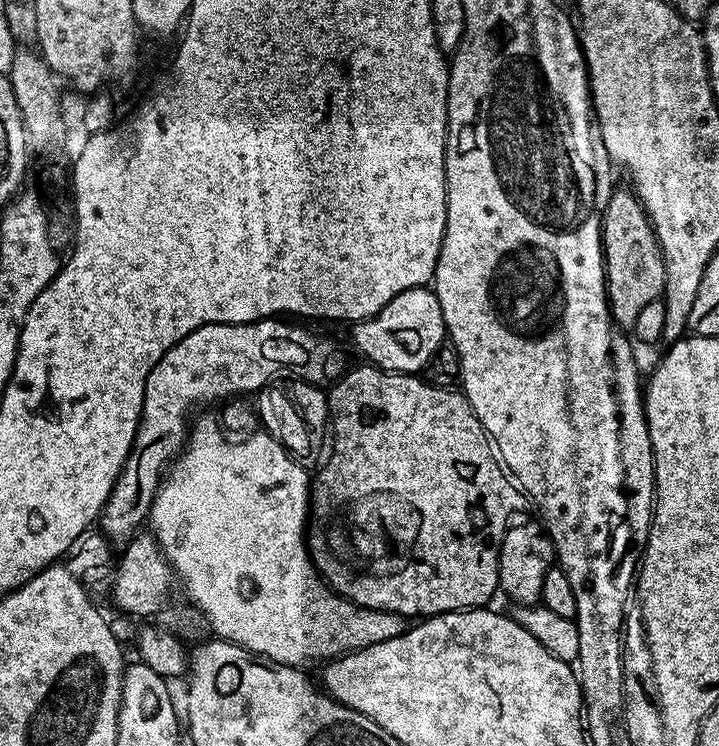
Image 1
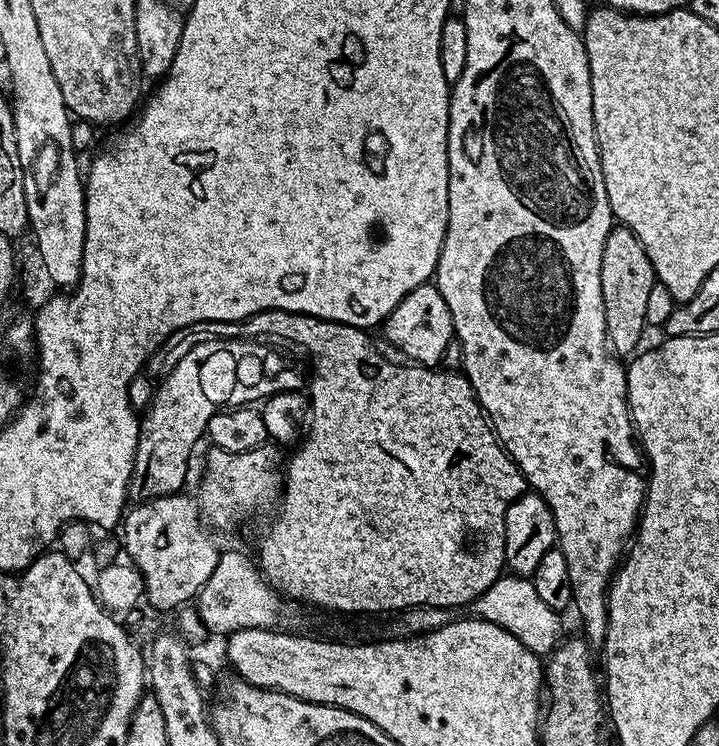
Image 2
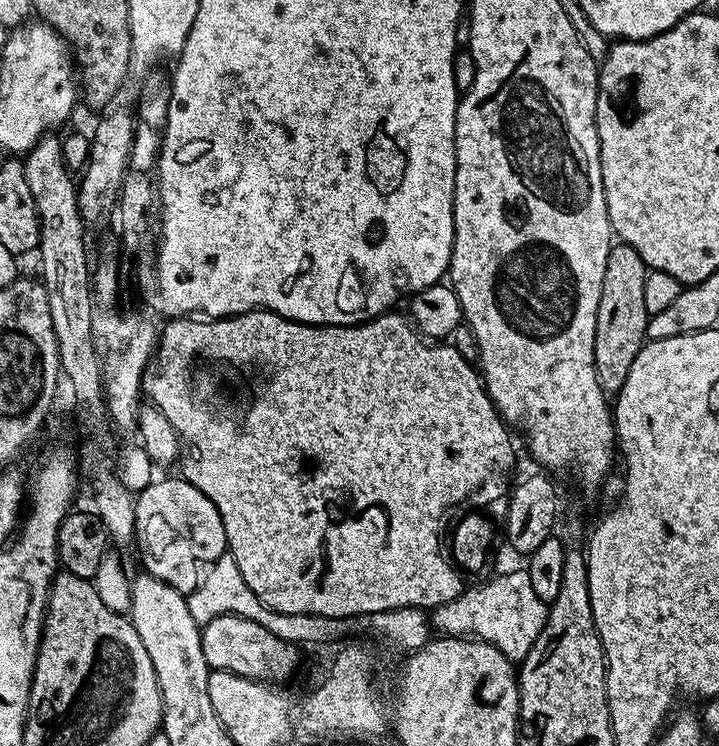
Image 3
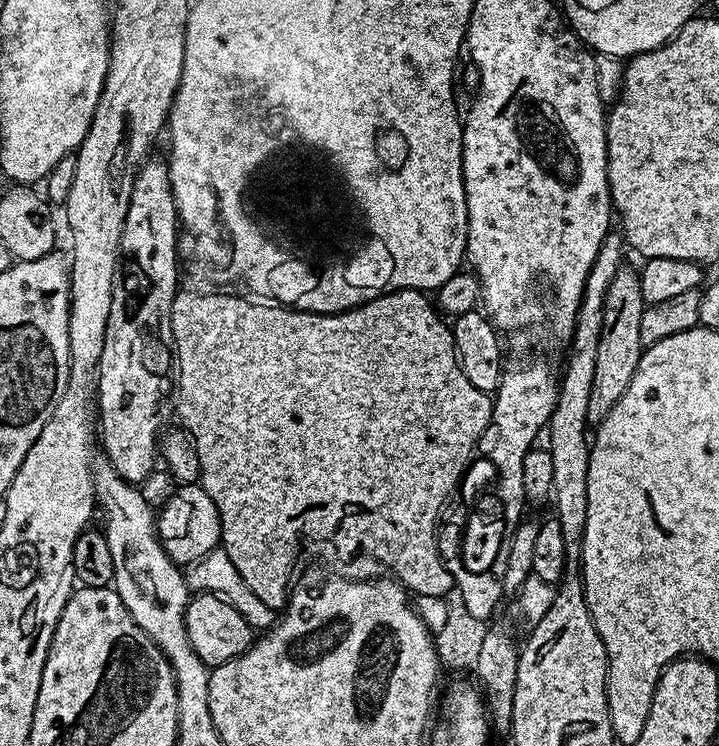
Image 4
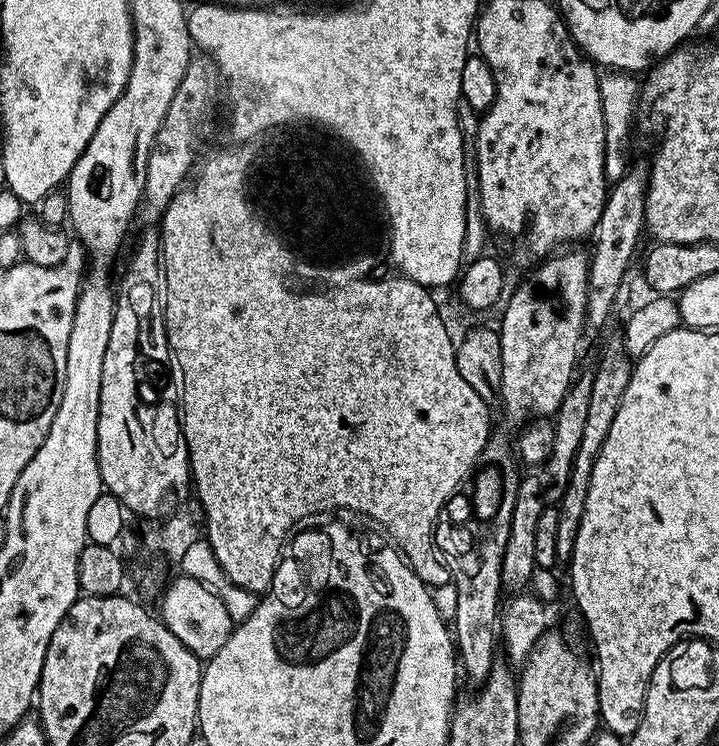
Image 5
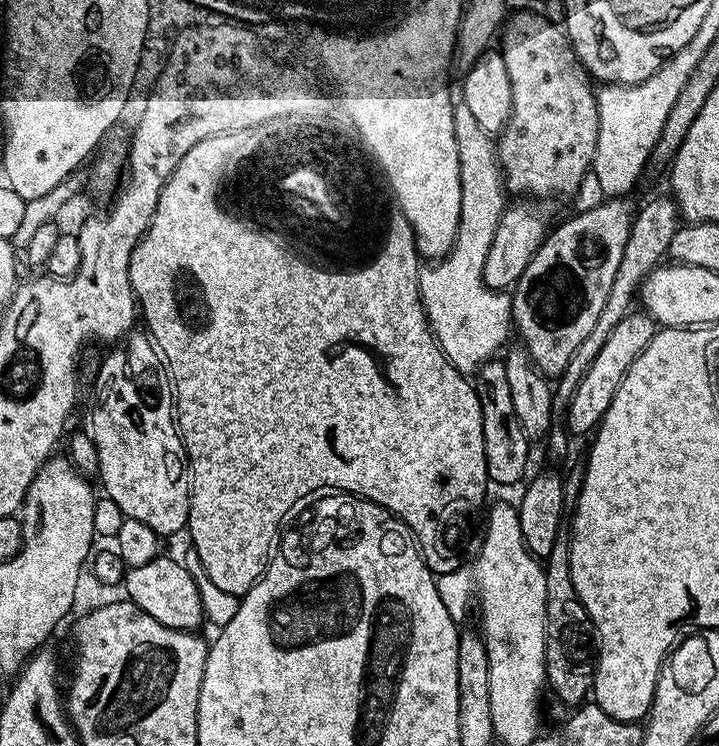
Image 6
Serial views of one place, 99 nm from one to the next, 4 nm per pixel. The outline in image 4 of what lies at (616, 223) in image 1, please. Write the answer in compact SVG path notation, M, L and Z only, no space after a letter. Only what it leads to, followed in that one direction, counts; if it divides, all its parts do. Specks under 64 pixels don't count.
M625 266L614 274L610 290L606 292L606 306L602 310L602 338L598 338L598 358L594 358L594 382L590 386L589 425L599 426L626 394L638 362L645 349L642 342L642 314L645 310L640 274L635 267Z

